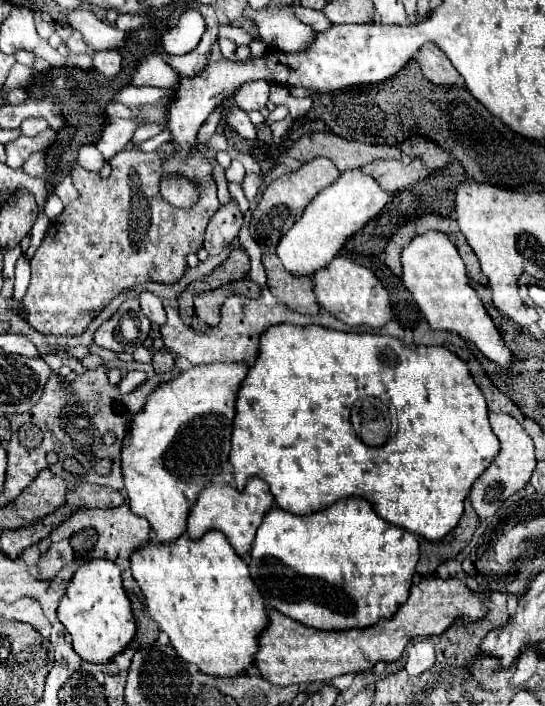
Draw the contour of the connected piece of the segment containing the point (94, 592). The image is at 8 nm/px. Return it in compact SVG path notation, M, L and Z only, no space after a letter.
M92 560L82 564L60 600L58 620L70 632L74 652L90 664L108 664L114 656L124 652L136 634L136 624L130 600L122 588L120 568L108 560Z

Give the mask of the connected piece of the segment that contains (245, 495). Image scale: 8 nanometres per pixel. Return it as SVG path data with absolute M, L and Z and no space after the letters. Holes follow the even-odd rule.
M254 478L242 494L232 488L230 484L210 484L204 488L204 492L198 496L198 502L194 504L190 516L188 516L188 536L192 540L200 540L208 530L220 530L226 534L228 542L236 550L238 556L246 556L252 548L254 536L258 526L262 524L266 512L274 506L274 496L268 488L268 484L260 478ZM254 484L254 486L252 486ZM254 488L254 492L252 492Z

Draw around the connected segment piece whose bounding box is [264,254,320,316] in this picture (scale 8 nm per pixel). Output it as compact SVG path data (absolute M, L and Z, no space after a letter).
M264 254L264 268L268 274L270 292L280 298L290 310L298 314L316 316L320 312L320 304L314 296L314 282L312 278L296 278L280 266L276 254Z

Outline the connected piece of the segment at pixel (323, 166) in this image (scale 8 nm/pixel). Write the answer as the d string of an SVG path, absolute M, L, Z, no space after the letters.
M314 158L314 160L306 162L300 170L296 170L292 174L284 174L278 180L274 180L264 190L260 204L252 212L252 222L250 222L250 234L252 234L252 238L258 244L262 244L262 246L276 248L278 242L280 242L280 238L290 230L290 226L296 222L296 218L300 218L300 214L306 210L308 202L320 190L324 190L332 182L336 182L338 176L340 176L340 170L336 170L336 166L328 158Z

